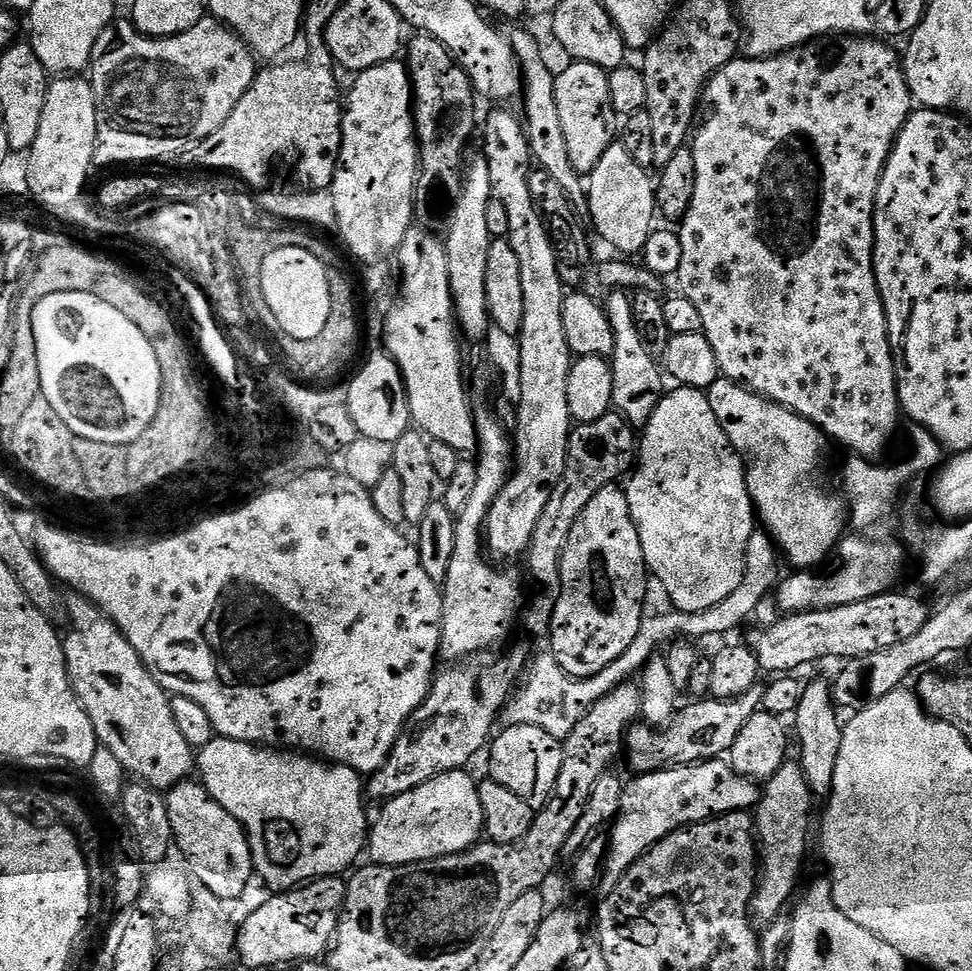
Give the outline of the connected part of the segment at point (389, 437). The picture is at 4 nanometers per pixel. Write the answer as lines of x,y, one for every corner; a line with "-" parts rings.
377,350
360,368
360,373
348,384
346,403
354,426
358,426
361,436
374,438
378,442
392,445
410,430
412,415
408,405
408,395
404,379
392,357
383,350

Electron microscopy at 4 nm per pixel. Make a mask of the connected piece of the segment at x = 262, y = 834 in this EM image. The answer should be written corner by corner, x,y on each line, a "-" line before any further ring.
217,736
211,740
204,748
198,752
198,780
204,785
214,802
222,806
230,813
235,820
244,828
244,833
248,836
248,844
252,848
252,867
255,875
260,876
272,887
272,890
287,890
289,888
299,888
314,880
323,880
325,876
339,877
340,872
347,873
353,867
352,863
360,856
360,851
365,851
366,841
370,836
370,816
364,813
364,800
366,801
366,784
361,773
355,772
352,768
347,768
341,764
325,762
320,758
313,758
308,754
297,754
292,750
277,750
272,746
261,746
258,744
247,744
241,740
231,740
225,736

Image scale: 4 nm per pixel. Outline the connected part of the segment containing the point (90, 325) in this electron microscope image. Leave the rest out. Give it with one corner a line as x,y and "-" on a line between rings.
69,290
59,292
58,294
46,294
34,306
32,311
32,337
36,343
36,357
38,358
38,370
40,371
40,391
44,393
46,402
66,422
66,426
71,430
73,437
82,440
93,440
94,442
110,442
111,444
133,444
143,441
148,432
149,426
156,421
156,415
160,413
160,395
162,394
162,363
161,353
154,347
152,341
148,338
145,329
139,328
126,318
121,311
114,309
107,302
102,302
101,298
95,296
94,292
77,292

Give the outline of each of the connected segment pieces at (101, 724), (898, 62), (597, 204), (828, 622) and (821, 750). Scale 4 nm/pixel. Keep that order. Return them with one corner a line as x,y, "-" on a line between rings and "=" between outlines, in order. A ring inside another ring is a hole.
79,594
69,595
66,600
68,610
68,624
66,635
63,637
64,657
66,658
66,666
68,667
68,678
72,681
72,689
76,692
76,697
80,700
80,705
86,710
86,714
90,718
90,722
96,731
96,739
103,747
108,748
111,753
118,758
121,766
124,767
125,773
129,777
135,778
137,781
150,785
152,788
161,790
171,790
177,784
185,783
189,779
188,776
194,772
194,750
190,746
190,742
186,742
186,738
182,738
182,730
178,730
178,722
174,722
174,710
172,709
172,701
169,693
164,691
164,687
153,678
151,670
142,662
142,658
134,650
134,646
130,646
128,639
120,632
120,628
106,613
101,612
98,605
90,602
86,597
=
833,34
827,38
817,38
808,41
806,44
799,44
788,52
779,52
777,56
737,58
731,60
726,66
722,66
722,70
718,70
713,74
708,80
706,87
704,87
704,95
702,97
703,107
705,109
708,107
708,117
704,121
702,121
703,119
699,121
698,127
695,129
694,135
690,140
690,147
694,156
694,174
696,175
694,178
694,196
693,201
690,202
688,212
685,213
683,219
678,224
678,233
682,246
682,260
674,275
674,280
680,283
680,288
678,288
679,295
685,296
690,302
694,302
698,315
702,317
703,334
717,354
720,376
723,379
733,380
735,384
742,384
751,392
757,392
759,396
764,396
767,400
773,400
776,404
789,408
791,412
798,413
802,418
809,420
811,424
817,424
825,437
832,439
833,436
838,443
845,444
852,451
852,454
857,454
862,458
880,458
876,456
882,455
887,450
888,443
896,436
896,427
899,426
900,420
902,421
900,399
896,393
896,365
898,360
894,355
894,340
892,344
891,338
888,337
890,335
888,315
886,314
884,303
878,290
878,282
874,274
872,251
874,250
874,210
876,209
876,195
878,194
880,179
884,173
884,168
888,164
892,148
896,144
898,134
914,111
912,92
908,89
907,78
904,77
904,65
901,53
899,51
895,52
890,45
883,44
883,42
888,43
883,39
880,39
880,41
871,40
872,38
868,34
=
623,142
611,144
606,150
606,154
602,154
602,158
598,161
598,166
594,166
592,172
586,176
586,191
588,193
588,211
587,215
592,216
592,224
596,227
596,232
609,244
612,248
617,248
617,253
628,254
624,252
643,253
647,239
650,238
654,223
652,219
658,216
658,205
656,200
656,189
654,187
653,177
650,175
649,169
638,166
638,162
634,162
634,158
630,158
629,152
=
883,592
862,602
850,602
830,610
798,612
777,619
769,628
761,627
750,639
761,669
771,674
792,674
803,664
824,660
827,656
841,656
847,662
857,656
875,654
889,649
906,638
914,638
930,617
930,608
908,592
=
816,680
813,684
809,683
805,687
802,694
802,702
798,706
798,710
794,714
796,720
796,728
794,724
794,732
800,735
800,757
798,763
806,774
806,782
810,786
813,797
827,798
832,794
834,786
834,766
838,766
838,754
842,750
842,738
844,737
844,724
838,713
838,705
833,699
833,685
827,680

